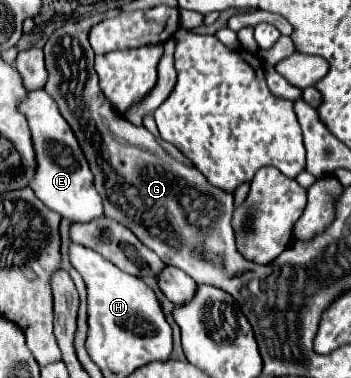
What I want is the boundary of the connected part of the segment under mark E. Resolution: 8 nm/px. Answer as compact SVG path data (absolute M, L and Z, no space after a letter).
M35 90L29 92L29 96L19 104L19 110L29 120L29 128L37 152L37 172L31 182L31 188L37 194L37 198L71 222L91 222L95 218L105 216L103 200L95 190L93 174L87 164L87 158L71 126L67 126L67 120L59 114L57 102L45 90Z

